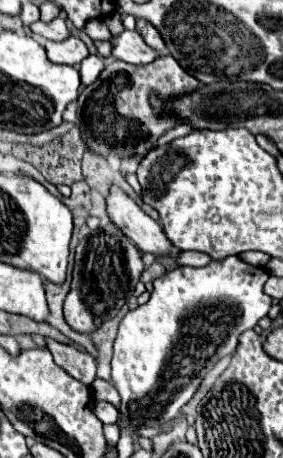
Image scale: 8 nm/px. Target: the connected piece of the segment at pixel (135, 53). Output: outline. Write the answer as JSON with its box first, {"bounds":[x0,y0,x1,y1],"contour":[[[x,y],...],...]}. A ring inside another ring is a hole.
{"bounds":[113,30,161,64],"contour":[[[125,30],[119,38],[113,38],[113,56],[129,64],[149,64],[161,54],[149,48],[137,30]]]}

